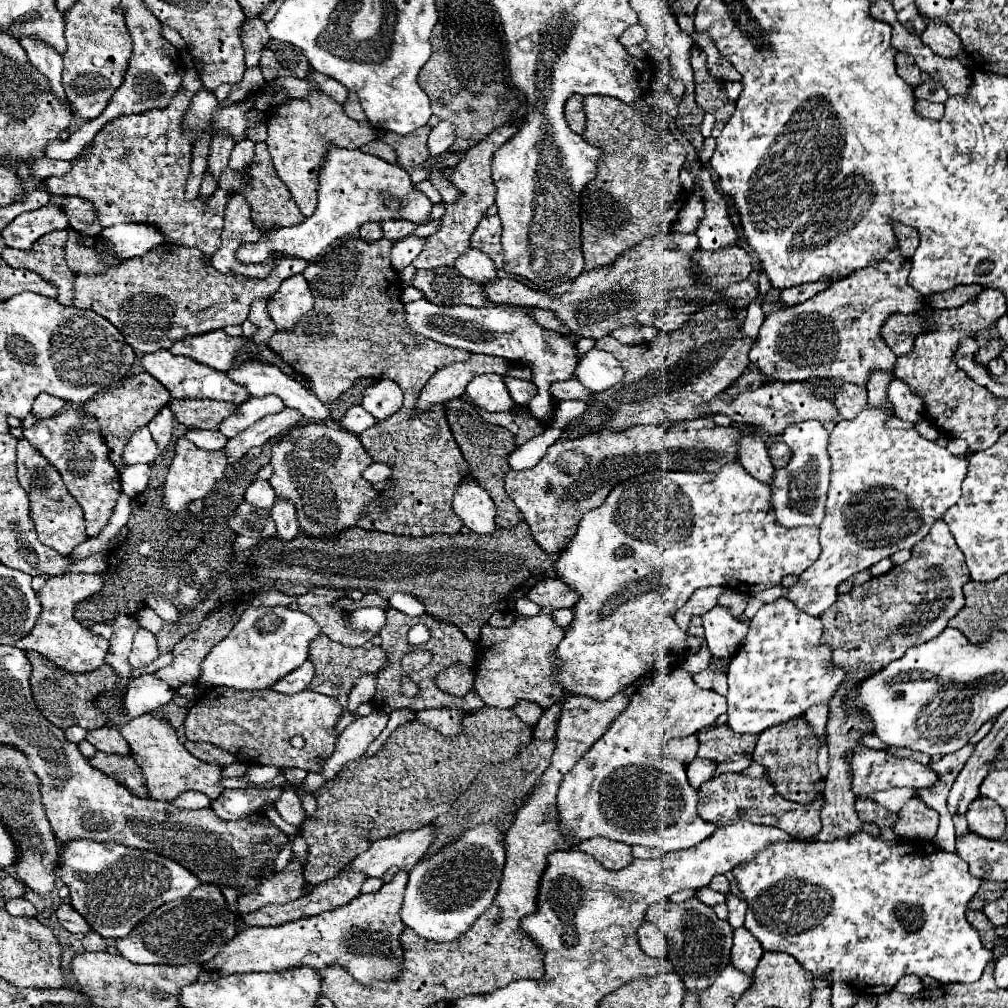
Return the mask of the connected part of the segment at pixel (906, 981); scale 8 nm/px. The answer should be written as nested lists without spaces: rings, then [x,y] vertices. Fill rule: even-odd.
[[[904,976],[902,980],[898,980],[898,984],[894,986],[894,990],[912,996],[912,994],[916,994],[916,992],[922,990],[922,982],[920,982],[918,976]]]

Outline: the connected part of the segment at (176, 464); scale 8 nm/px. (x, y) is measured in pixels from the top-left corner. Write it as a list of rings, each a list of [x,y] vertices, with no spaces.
[[[180,438],[174,450],[176,454],[164,482],[164,506],[170,516],[184,518],[184,514],[188,512],[188,504],[192,500],[204,498],[214,490],[216,482],[224,476],[224,468],[228,466],[228,462],[226,462],[224,450],[202,450],[186,438]]]

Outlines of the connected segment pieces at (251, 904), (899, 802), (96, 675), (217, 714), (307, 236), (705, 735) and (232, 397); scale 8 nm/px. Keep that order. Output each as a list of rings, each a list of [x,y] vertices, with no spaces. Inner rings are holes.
[[[290,856],[288,866],[282,872],[274,872],[268,878],[262,878],[254,892],[244,892],[238,898],[238,912],[244,916],[262,908],[264,904],[286,904],[304,894],[302,878],[302,860]]]
[[[890,788],[884,792],[870,794],[872,800],[886,806],[890,812],[900,812],[900,808],[914,796],[914,788]]]
[[[28,652],[26,656],[32,664],[30,684],[32,684],[32,694],[34,694],[36,706],[54,726],[58,726],[62,730],[66,730],[70,726],[82,726],[84,730],[94,730],[94,728],[106,726],[108,716],[102,716],[96,710],[98,696],[106,694],[106,692],[116,692],[120,696],[128,688],[128,684],[126,682],[122,684],[120,676],[108,664],[102,664],[102,668],[96,668],[94,672],[72,674],[72,672],[66,672],[64,668],[58,668],[54,662],[46,660],[38,652]]]
[[[216,686],[210,688],[194,708],[188,710],[184,728],[188,740],[214,744],[246,764],[268,764],[280,770],[300,768],[306,772],[322,772],[326,758],[332,756],[336,746],[338,734],[334,728],[342,712],[344,710],[338,700],[312,690],[302,690],[288,696],[268,688],[262,692],[238,692],[234,688]],[[296,734],[306,740],[302,750],[296,750],[290,744],[290,738]]]
[[[330,148],[328,160],[320,172],[318,206],[316,212],[302,224],[292,228],[270,230],[264,240],[242,244],[236,252],[240,264],[264,264],[270,256],[278,258],[304,258],[314,260],[330,246],[336,238],[354,234],[364,222],[384,222],[384,220],[410,220],[414,224],[426,224],[432,202],[418,192],[410,182],[410,176],[398,164],[386,164],[382,158],[374,158],[360,150]]]
[[[710,724],[706,728],[702,728],[702,732],[696,734],[700,740],[700,748],[698,748],[698,756],[706,758],[706,760],[714,760],[718,764],[718,772],[714,776],[720,776],[722,772],[742,772],[746,766],[750,766],[752,762],[752,752],[756,746],[758,736],[756,734],[734,734],[728,730],[728,726],[722,724]]]
[[[158,350],[152,354],[142,356],[142,368],[152,374],[158,382],[162,382],[172,398],[208,398],[208,400],[224,400],[224,402],[234,402],[234,404],[244,404],[250,394],[244,386],[234,384],[226,372],[218,372],[206,364],[200,364],[192,358],[186,356],[174,356],[168,350]]]

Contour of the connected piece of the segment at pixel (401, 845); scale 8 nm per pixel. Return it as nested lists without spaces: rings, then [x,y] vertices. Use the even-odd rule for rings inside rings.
[[[426,824],[416,830],[406,830],[396,836],[376,840],[370,850],[352,860],[350,870],[364,872],[366,876],[382,878],[390,866],[412,870],[414,864],[428,852],[434,842],[436,826]]]

